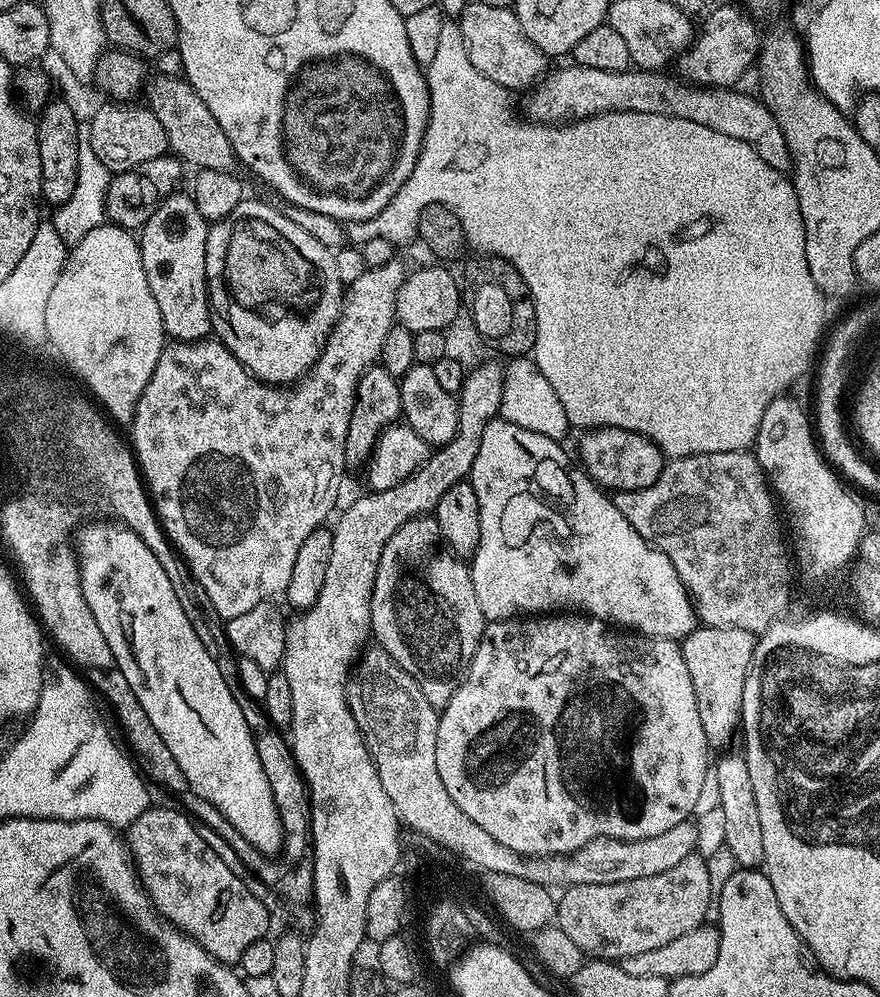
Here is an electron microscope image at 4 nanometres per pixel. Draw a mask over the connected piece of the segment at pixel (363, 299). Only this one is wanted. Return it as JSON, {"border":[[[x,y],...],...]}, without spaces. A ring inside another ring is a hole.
{"border":[[[393,258],[390,262],[386,262],[386,266],[365,268],[364,273],[353,284],[347,285],[340,317],[333,326],[332,333],[328,335],[328,341],[324,344],[316,365],[301,380],[297,380],[294,386],[262,383],[261,380],[251,376],[242,366],[242,362],[238,362],[238,358],[230,354],[228,347],[216,338],[172,342],[162,350],[158,358],[158,366],[154,366],[154,374],[150,374],[150,382],[146,382],[146,390],[142,390],[140,400],[136,404],[136,413],[132,415],[130,445],[135,453],[148,495],[151,496],[160,527],[182,557],[191,579],[195,581],[198,588],[200,583],[199,591],[202,596],[204,591],[205,596],[203,599],[205,601],[208,599],[212,603],[212,608],[221,616],[221,621],[227,622],[238,618],[238,614],[246,614],[246,610],[258,606],[258,602],[272,600],[275,592],[287,593],[290,574],[294,570],[294,558],[302,542],[306,542],[306,538],[310,538],[310,534],[314,534],[314,530],[321,527],[327,521],[324,519],[331,514],[332,507],[340,496],[340,483],[344,480],[344,472],[346,473],[346,430],[350,430],[350,414],[354,410],[358,382],[364,371],[379,361],[382,342],[386,342],[386,334],[390,334],[396,320],[396,299],[405,275],[406,267],[404,268],[403,262],[400,258]]]}

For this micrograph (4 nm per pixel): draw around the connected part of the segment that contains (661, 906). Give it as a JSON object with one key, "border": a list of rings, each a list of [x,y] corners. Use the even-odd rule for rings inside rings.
{"border":[[[693,854],[682,858],[678,866],[670,866],[662,874],[650,878],[638,878],[626,882],[614,882],[606,886],[574,884],[563,889],[564,897],[559,897],[556,905],[555,923],[574,941],[581,952],[592,958],[622,962],[627,955],[643,954],[646,950],[657,950],[686,935],[688,931],[703,925],[709,919],[708,907],[712,899],[710,894],[710,874],[708,862],[703,855]]]}

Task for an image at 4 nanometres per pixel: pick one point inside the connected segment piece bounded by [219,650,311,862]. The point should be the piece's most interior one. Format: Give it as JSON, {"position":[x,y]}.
{"position":[274,751]}

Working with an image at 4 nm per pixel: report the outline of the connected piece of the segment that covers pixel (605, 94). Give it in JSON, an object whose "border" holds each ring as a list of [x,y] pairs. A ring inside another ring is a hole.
{"border":[[[569,63],[569,68],[549,71],[527,93],[529,121],[538,124],[559,124],[573,120],[600,118],[605,114],[628,114],[640,112],[644,118],[671,118],[689,120],[702,126],[710,126],[720,134],[746,142],[774,170],[785,174],[793,171],[794,165],[786,134],[778,126],[776,114],[768,109],[763,99],[747,96],[730,88],[701,88],[692,82],[685,82],[675,75],[664,76],[660,70],[629,70],[610,72],[584,68],[581,64]]]}

